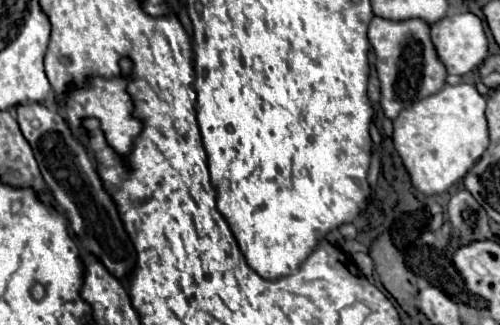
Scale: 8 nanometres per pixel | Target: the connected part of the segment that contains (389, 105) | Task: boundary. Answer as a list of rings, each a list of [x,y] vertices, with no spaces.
[[[373,17],[369,23],[369,41],[377,55],[377,75],[381,81],[381,107],[389,119],[395,119],[403,107],[421,101],[443,89],[447,69],[437,57],[431,41],[431,25],[423,19],[391,21]]]

